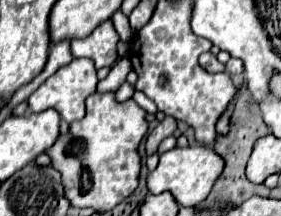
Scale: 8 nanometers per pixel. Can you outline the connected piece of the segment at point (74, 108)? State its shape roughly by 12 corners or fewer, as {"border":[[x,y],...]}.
{"border":[[93,61],[59,67],[29,101],[73,123],[97,91]]}

